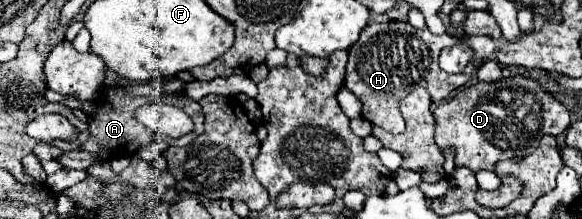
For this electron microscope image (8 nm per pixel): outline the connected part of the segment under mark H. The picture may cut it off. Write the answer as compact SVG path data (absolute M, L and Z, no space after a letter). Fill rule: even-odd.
M388 21L388 23L372 23L366 25L360 33L360 39L350 47L350 59L348 59L348 77L346 77L346 87L362 101L362 117L368 119L370 123L390 131L390 133L402 133L404 131L404 119L398 109L398 99L402 99L408 89L414 85L426 87L428 93L432 95L434 103L440 103L446 99L454 89L462 87L470 75L472 69L478 63L476 55L486 55L492 57L496 51L492 37L468 37L468 39L458 39L452 35L434 35L428 29L416 29L408 21ZM464 41L474 49L474 59L466 67L466 71L452 75L440 69L438 65L438 55L444 47L452 47L456 43Z

